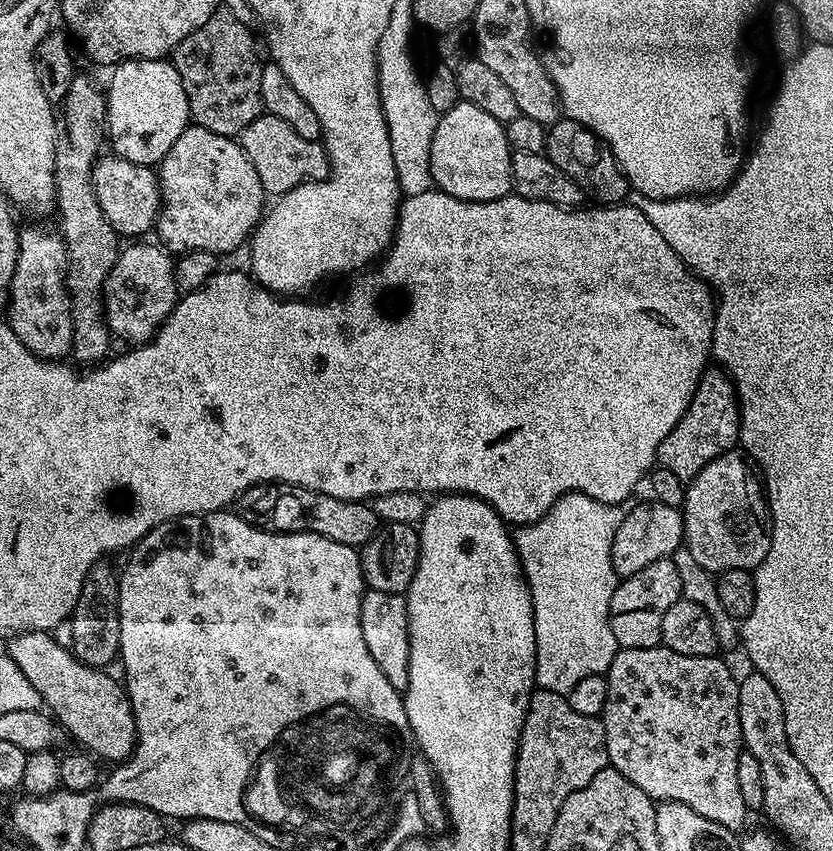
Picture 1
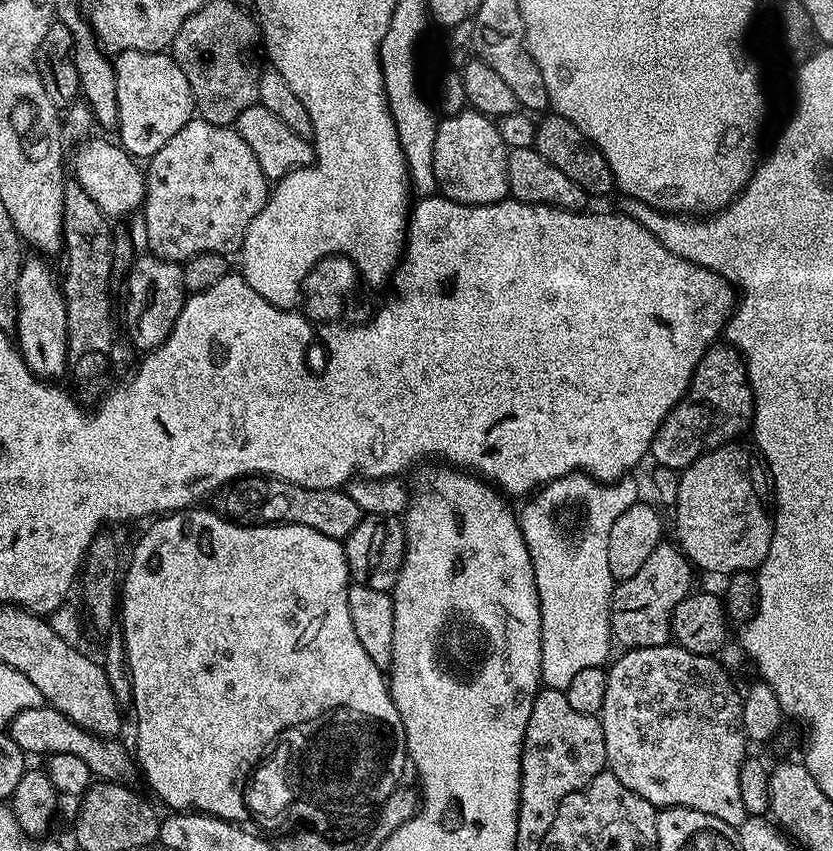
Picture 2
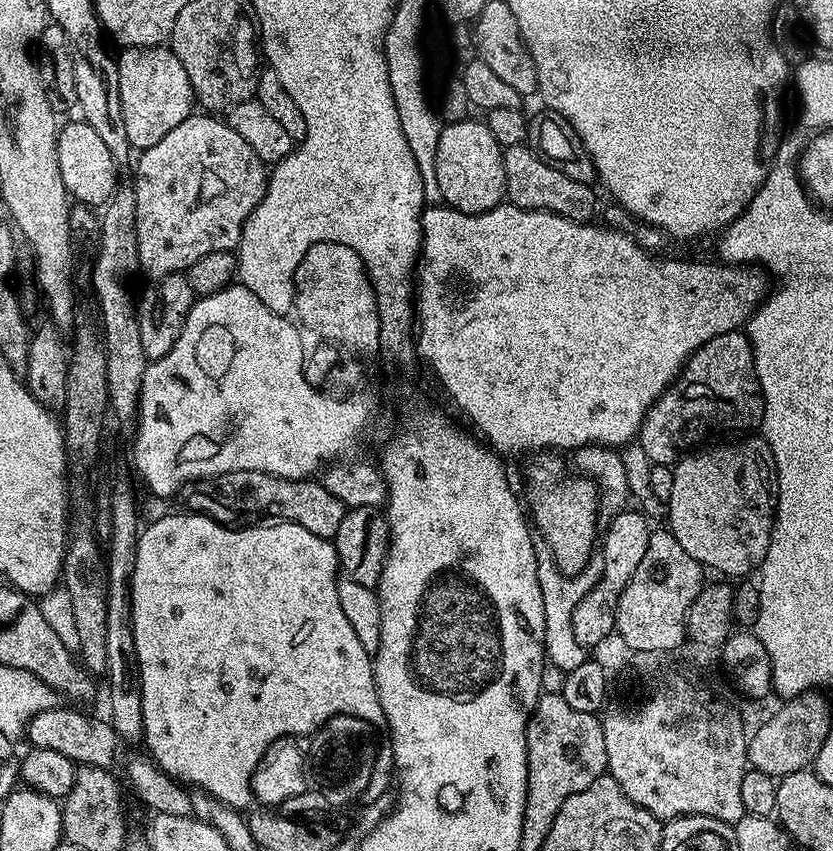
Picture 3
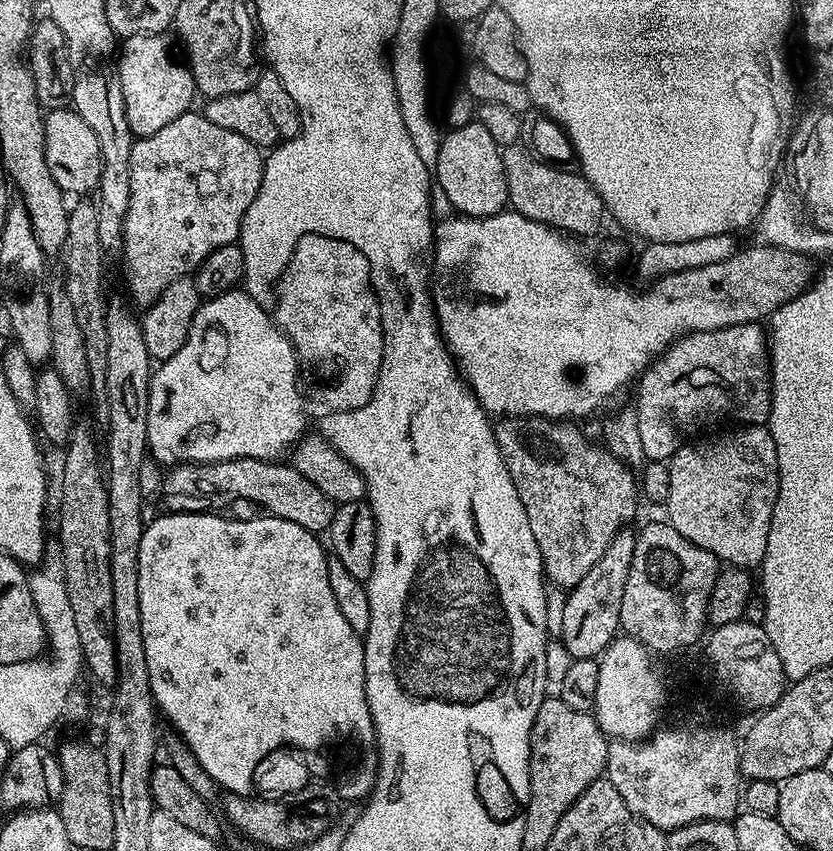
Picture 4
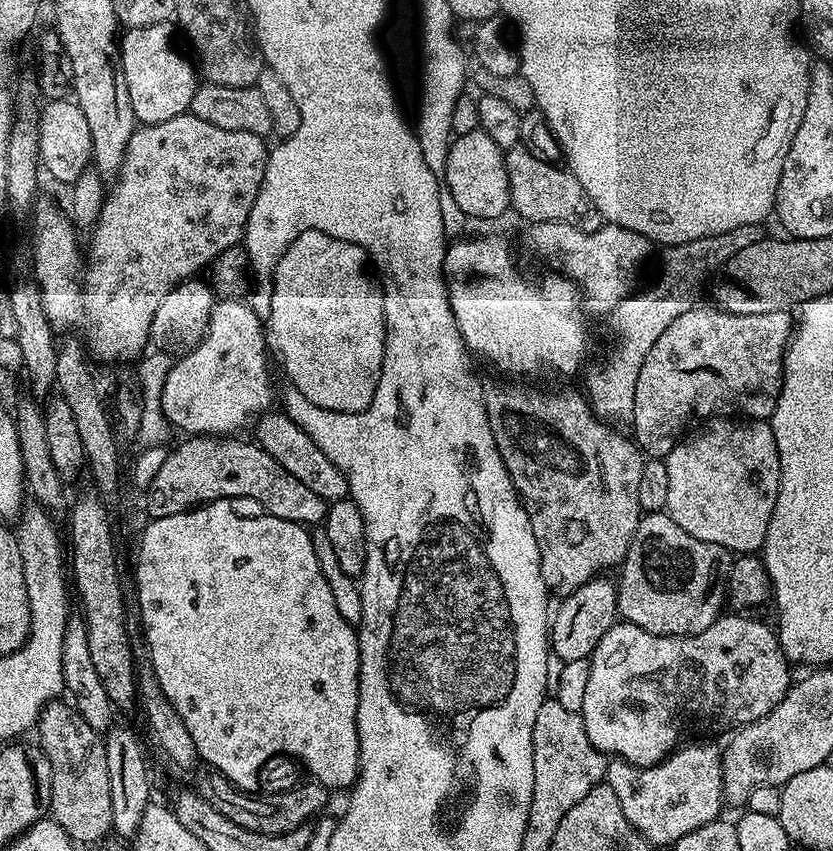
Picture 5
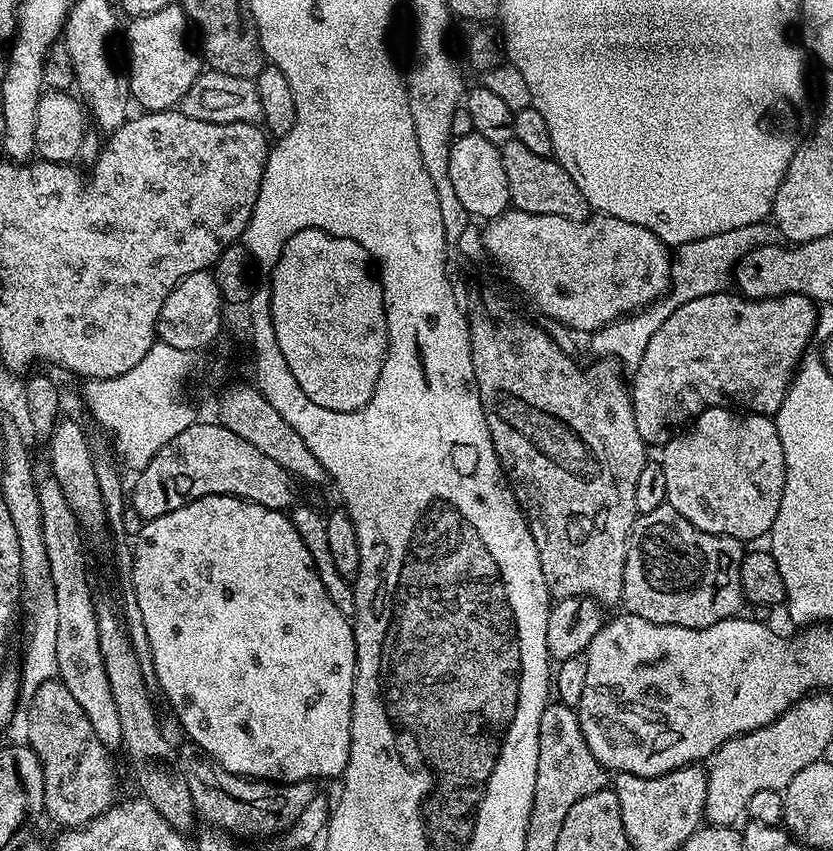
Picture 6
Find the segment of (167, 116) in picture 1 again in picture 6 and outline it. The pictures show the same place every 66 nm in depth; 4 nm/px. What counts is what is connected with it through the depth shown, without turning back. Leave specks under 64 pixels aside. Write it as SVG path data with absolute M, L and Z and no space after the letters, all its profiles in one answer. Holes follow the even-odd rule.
M170 2L162 10L154 10L154 14L133 16L128 24L128 60L126 56L126 71L128 74L128 91L131 99L141 104L144 112L166 112L175 109L183 101L184 96L194 86L194 82L202 71L202 60L188 49L184 35L190 29L190 21L179 3Z

